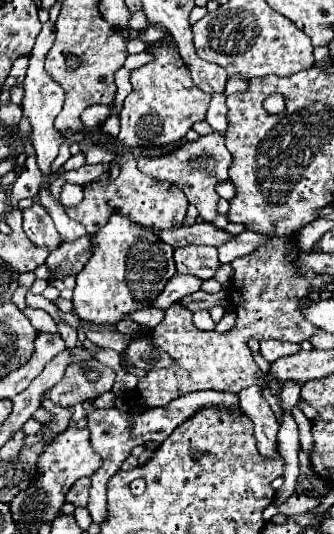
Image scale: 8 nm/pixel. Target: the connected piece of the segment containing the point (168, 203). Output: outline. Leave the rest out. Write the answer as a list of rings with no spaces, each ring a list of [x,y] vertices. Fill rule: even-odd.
[[[129,160],[121,166],[119,178],[101,178],[91,184],[85,184],[85,188],[83,188],[85,196],[83,196],[81,204],[69,206],[65,210],[67,216],[73,218],[75,222],[83,224],[89,234],[99,232],[107,224],[111,214],[115,214],[115,212],[127,216],[131,222],[141,224],[141,226],[155,226],[155,228],[181,226],[185,220],[187,206],[189,206],[183,190],[179,190],[175,184],[171,184],[167,180],[155,180],[145,174],[139,176],[139,172],[141,170],[137,168],[137,162]]]

